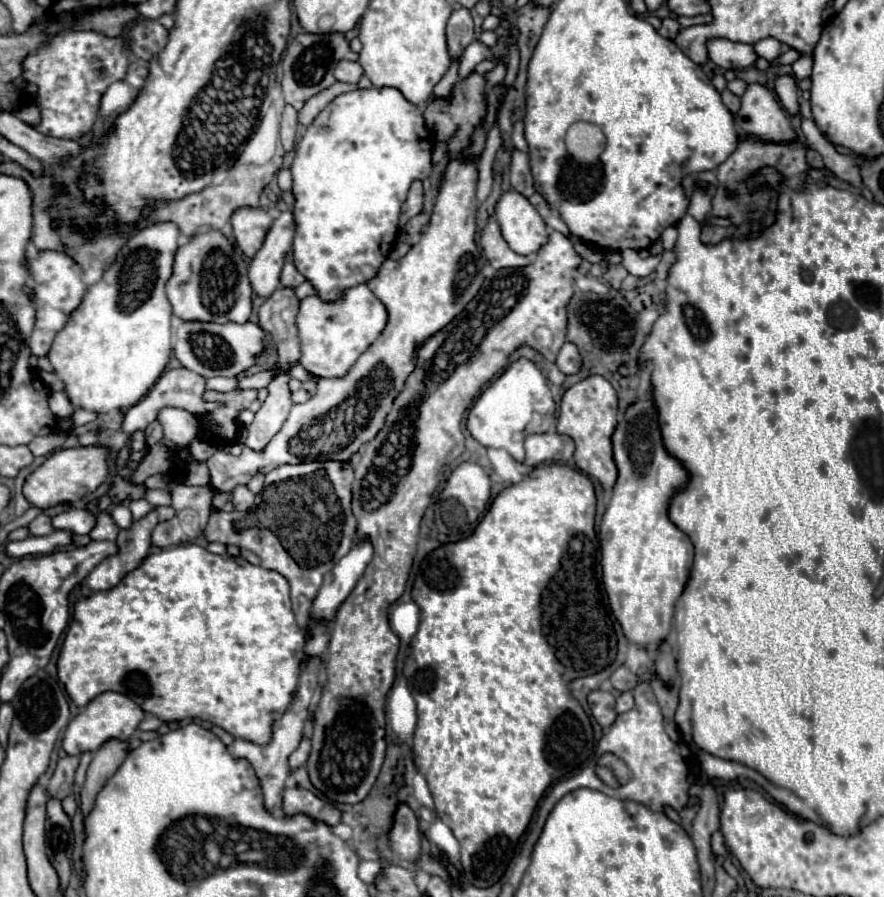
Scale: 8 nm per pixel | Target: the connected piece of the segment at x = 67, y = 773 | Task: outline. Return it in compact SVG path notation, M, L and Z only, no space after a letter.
M64 756L58 760L58 766L50 778L50 786L48 786L48 796L52 798L66 798L72 794L72 786L74 786L74 772L78 768L78 756Z

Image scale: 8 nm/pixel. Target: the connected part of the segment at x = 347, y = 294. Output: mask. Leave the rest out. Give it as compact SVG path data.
M364 284L344 290L334 302L324 302L320 296L308 296L302 300L296 320L302 342L300 364L320 378L344 378L360 354L364 354L382 334L386 322L386 306Z

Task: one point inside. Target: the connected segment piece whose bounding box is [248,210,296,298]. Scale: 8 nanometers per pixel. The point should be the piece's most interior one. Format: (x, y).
(264, 271)

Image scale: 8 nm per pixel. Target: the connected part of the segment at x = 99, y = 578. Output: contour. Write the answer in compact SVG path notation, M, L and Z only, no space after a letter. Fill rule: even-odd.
M152 508L144 518L134 520L130 528L120 530L116 538L116 554L104 558L86 578L90 590L110 590L128 572L138 568L150 552L150 536L158 524L158 514Z

